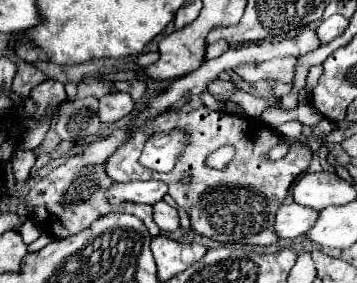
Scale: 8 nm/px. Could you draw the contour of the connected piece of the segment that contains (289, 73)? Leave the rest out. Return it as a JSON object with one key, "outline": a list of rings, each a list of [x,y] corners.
{"outline":[[[274,58],[270,62],[262,62],[256,66],[240,66],[236,68],[236,74],[246,82],[272,80],[272,82],[282,82],[292,86],[296,64],[298,64],[298,58]]]}

